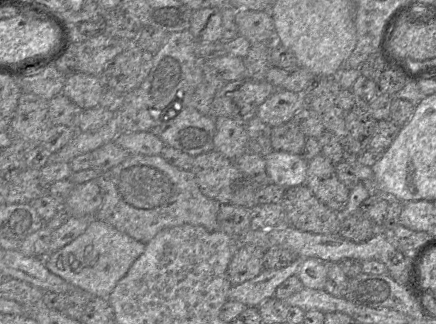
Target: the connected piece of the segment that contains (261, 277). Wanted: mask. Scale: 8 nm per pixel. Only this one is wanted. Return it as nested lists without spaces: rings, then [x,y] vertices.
[[[298,257],[292,264],[282,269],[263,269],[255,278],[232,286],[228,300],[241,302],[248,308],[259,307],[264,301],[274,297],[276,289],[284,281],[298,273],[305,259],[307,258]]]

